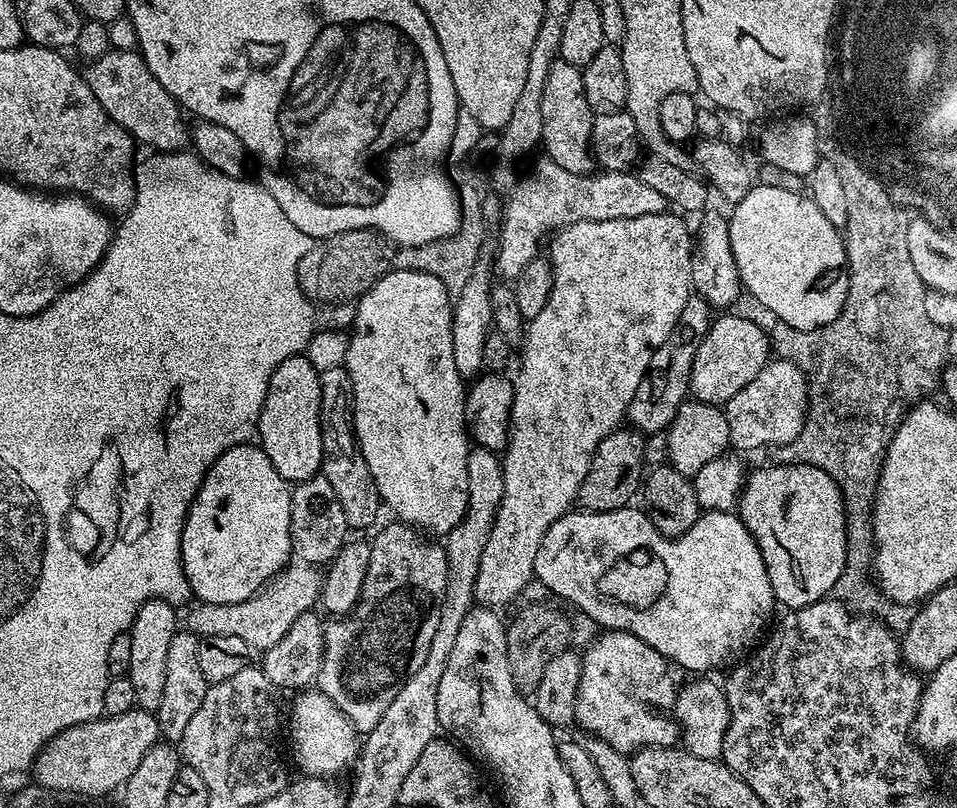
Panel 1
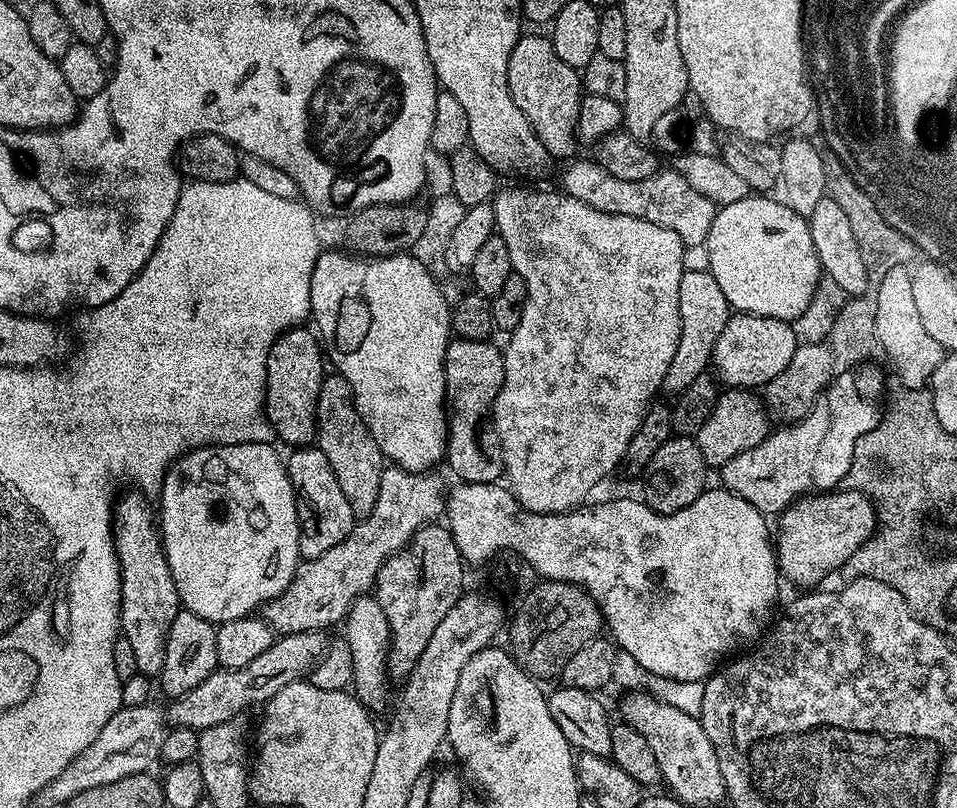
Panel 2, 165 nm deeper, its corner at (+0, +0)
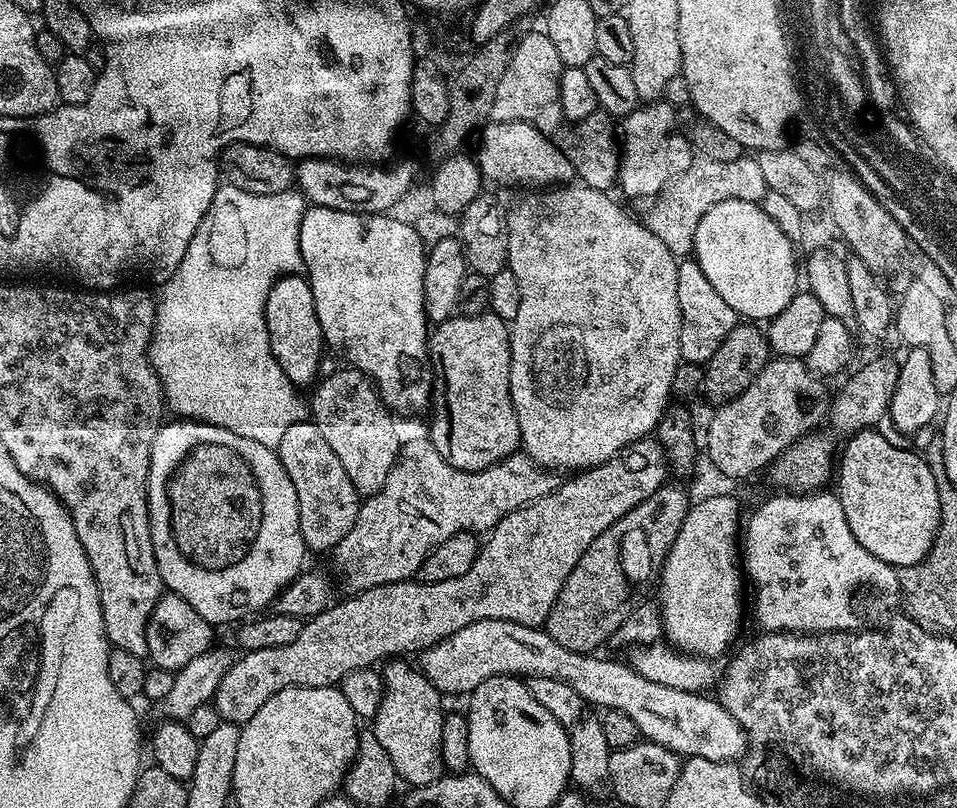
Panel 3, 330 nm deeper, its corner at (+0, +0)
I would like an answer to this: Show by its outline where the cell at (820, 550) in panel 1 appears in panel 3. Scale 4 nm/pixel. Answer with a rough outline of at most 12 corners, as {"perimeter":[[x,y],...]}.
{"perimeter":[[880,430],[849,435],[850,532],[899,570],[940,528],[931,463]]}

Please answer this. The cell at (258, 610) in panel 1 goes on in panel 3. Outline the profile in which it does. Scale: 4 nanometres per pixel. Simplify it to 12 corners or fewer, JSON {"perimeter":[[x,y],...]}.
{"perimeter":[[405,439],[336,545],[353,593],[411,580],[558,480],[523,454],[481,472]]}

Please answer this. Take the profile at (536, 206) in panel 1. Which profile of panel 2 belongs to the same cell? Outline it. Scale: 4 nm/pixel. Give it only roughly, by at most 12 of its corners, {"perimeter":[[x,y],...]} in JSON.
{"perimeter":[[576,158],[559,187],[606,214],[674,230],[689,249],[718,211],[682,174],[614,178]]}

